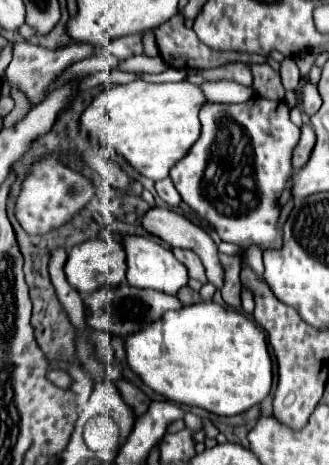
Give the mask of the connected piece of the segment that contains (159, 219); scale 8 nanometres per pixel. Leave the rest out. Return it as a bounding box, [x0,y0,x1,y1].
[140,207,222,289]

